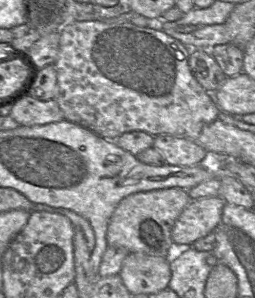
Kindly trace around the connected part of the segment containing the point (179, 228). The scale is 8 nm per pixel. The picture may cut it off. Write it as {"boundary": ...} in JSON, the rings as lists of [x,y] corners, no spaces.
{"boundary":[[[218,195],[191,200],[175,221],[171,237],[174,246],[191,245],[222,223],[224,199]]]}

